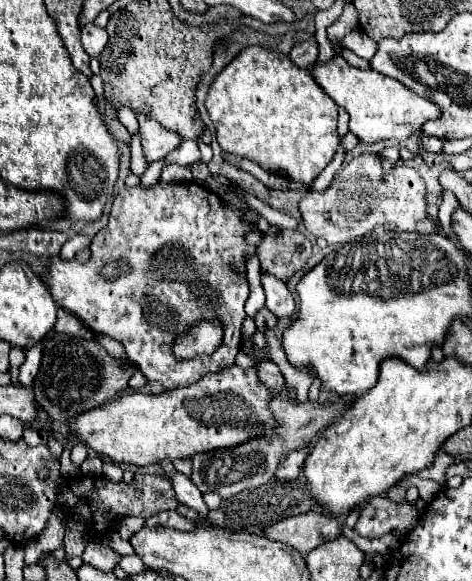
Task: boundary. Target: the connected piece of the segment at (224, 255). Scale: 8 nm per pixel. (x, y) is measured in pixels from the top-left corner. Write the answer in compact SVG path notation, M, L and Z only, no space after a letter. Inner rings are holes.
M159 181L153 187L141 187L141 185L139 187L129 187L129 189L123 189L115 197L113 209L111 209L111 215L109 215L109 225L105 229L101 229L93 237L93 241L91 241L91 259L85 261L85 263L79 263L77 259L63 261L59 257L53 257L51 259L51 273L45 279L45 283L47 283L47 287L51 287L53 299L57 301L59 307L71 311L75 317L79 317L83 323L87 323L95 333L109 335L113 339L123 341L123 347L127 351L129 361L147 377L147 381L157 381L157 383L163 385L163 389L189 387L191 383L197 383L207 373L217 373L221 369L231 367L235 355L241 351L241 321L245 319L245 309L243 307L245 307L245 301L249 297L249 283L247 283L247 277L245 277L245 261L247 261L247 257L257 255L257 245L245 243L245 235L251 233L251 231L255 231L255 225L251 221L247 221L245 215L237 207L227 205L219 195L211 193L207 187L201 187L195 181L181 181L181 183L163 183L163 181ZM199 319L205 319L205 321L219 319L221 321L221 325L223 325L223 341L221 341L221 345L211 355L195 355L191 359L177 359L173 355L175 339L179 339L185 333L189 333L191 325L195 321L199 321Z

